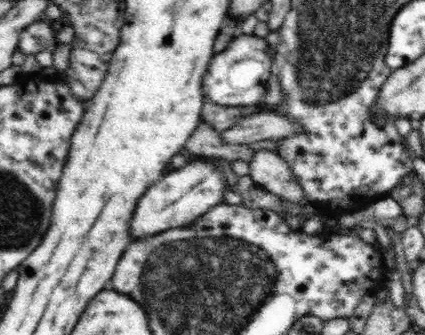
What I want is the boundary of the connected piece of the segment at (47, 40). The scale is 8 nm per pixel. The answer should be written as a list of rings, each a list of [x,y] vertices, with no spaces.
[[[37,20],[23,29],[18,40],[18,50],[23,54],[36,55],[43,50],[53,50],[57,44],[55,35],[61,25],[61,20],[51,24]]]

